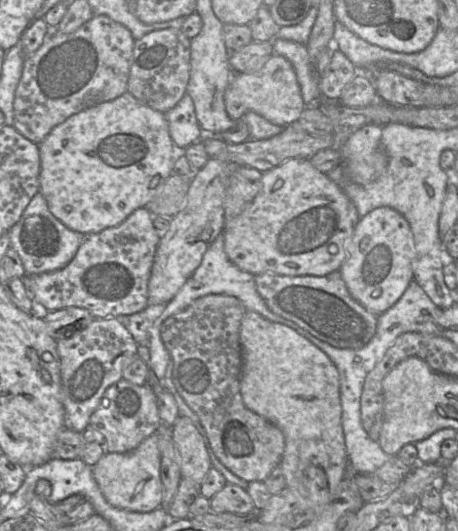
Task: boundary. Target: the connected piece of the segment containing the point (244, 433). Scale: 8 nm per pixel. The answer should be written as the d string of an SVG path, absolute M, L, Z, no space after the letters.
M205 295L168 317L160 336L171 357L174 387L198 416L214 455L237 477L263 482L281 462L285 437L277 426L246 408L241 397L239 330L246 311L234 296Z

